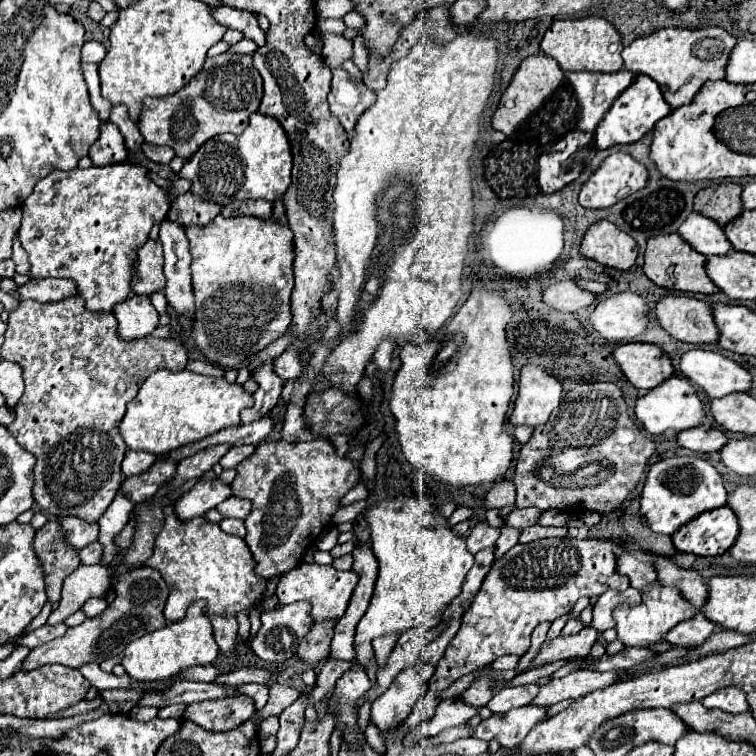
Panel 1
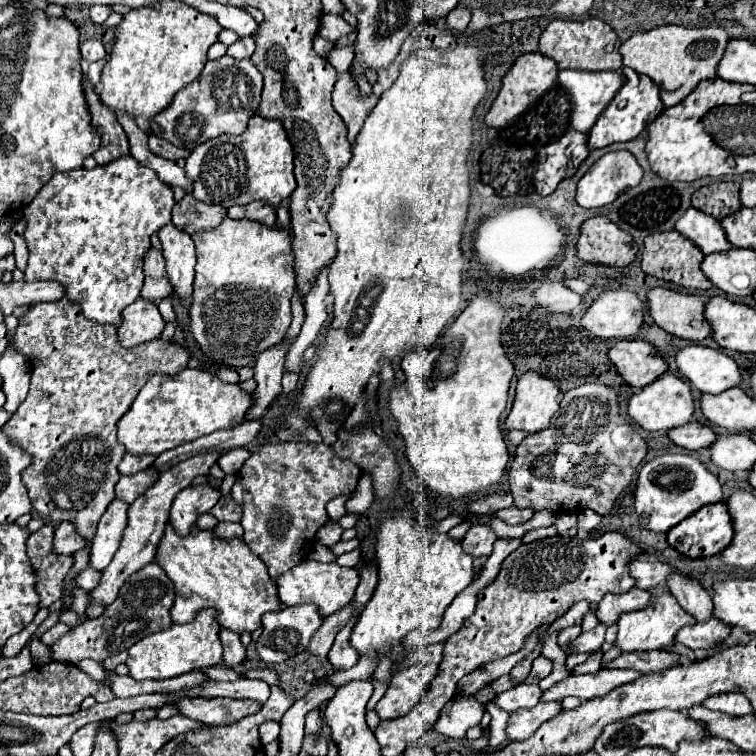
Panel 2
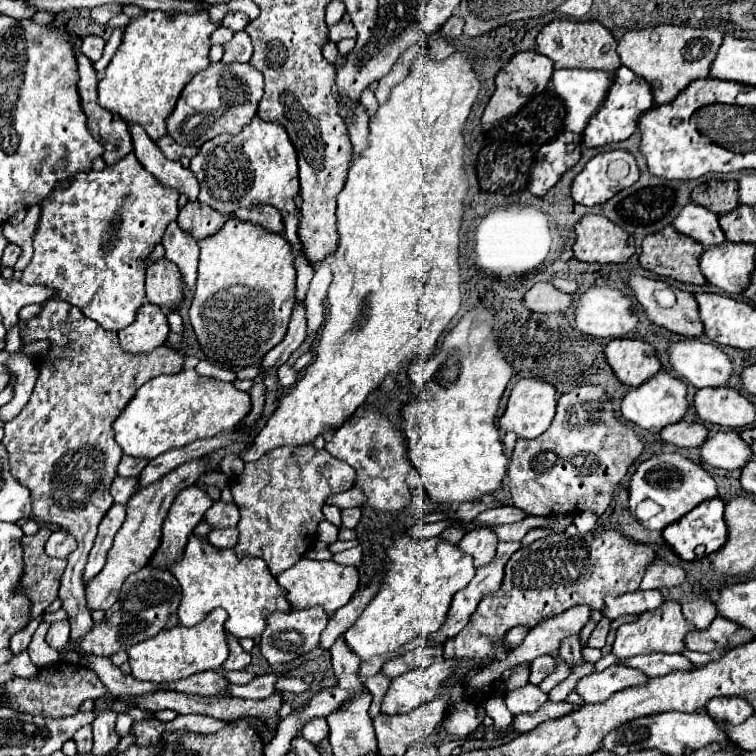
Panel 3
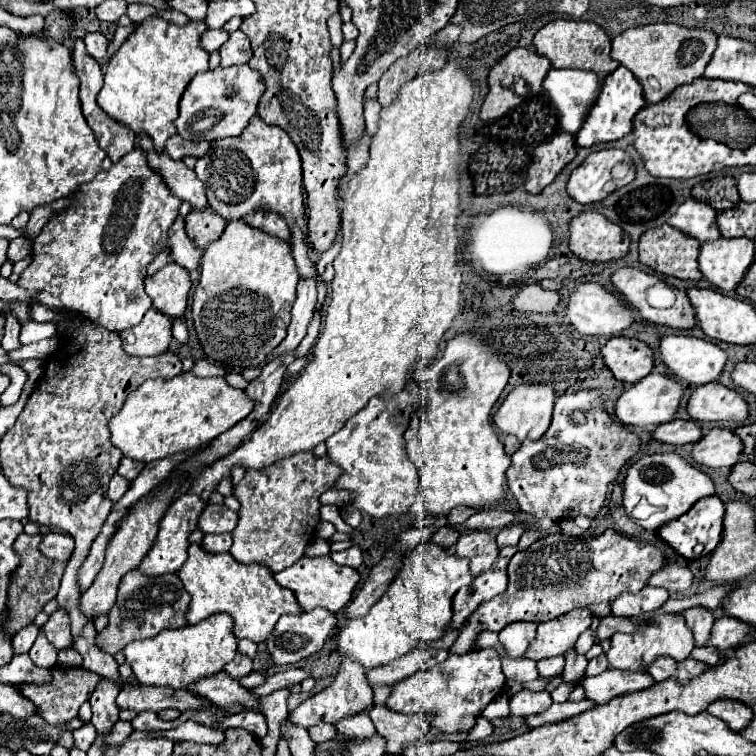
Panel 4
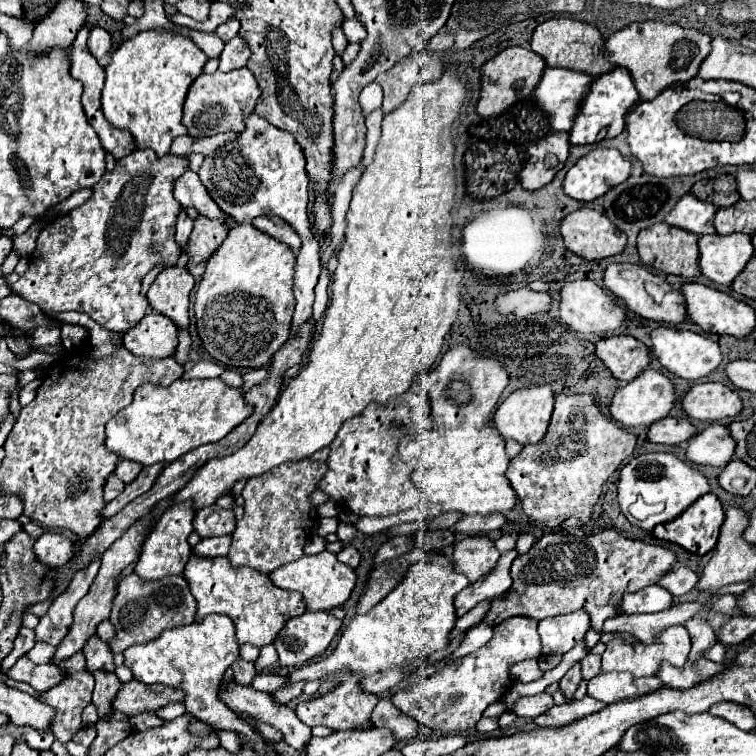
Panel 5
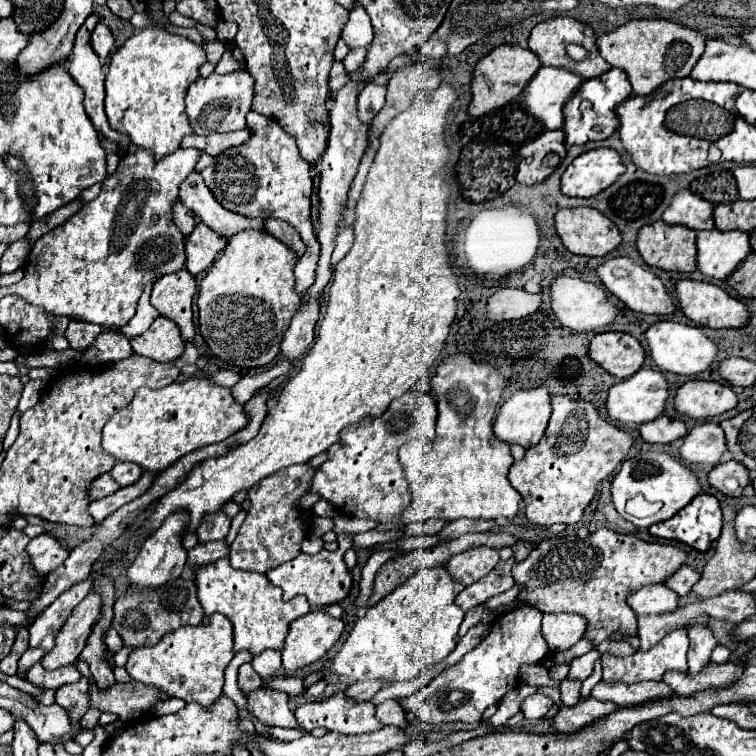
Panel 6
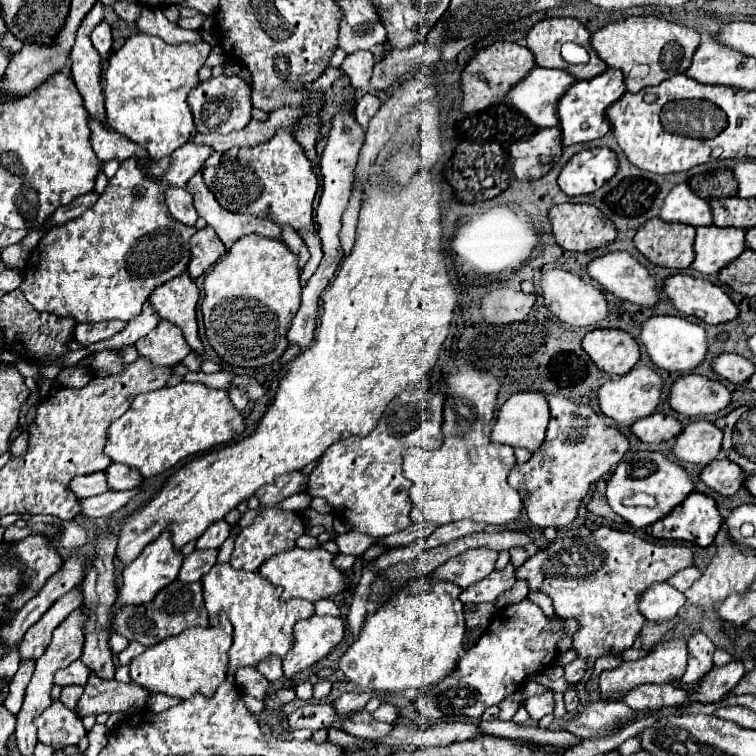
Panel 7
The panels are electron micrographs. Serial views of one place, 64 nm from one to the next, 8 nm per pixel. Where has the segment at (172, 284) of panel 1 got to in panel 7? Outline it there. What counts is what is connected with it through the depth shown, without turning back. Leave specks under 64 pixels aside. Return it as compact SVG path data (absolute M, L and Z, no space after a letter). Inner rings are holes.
M168 188L166 190L166 206L174 220L194 226L198 220L198 214L192 206L192 196L184 188Z

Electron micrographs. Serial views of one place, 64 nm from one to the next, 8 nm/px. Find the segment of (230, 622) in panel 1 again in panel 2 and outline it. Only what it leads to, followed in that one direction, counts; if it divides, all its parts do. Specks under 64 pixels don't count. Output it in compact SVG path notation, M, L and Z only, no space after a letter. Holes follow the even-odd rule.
M222 628L220 630L220 640L222 640L222 648L224 648L224 664L226 666L236 666L236 664L244 662L246 648L240 642L240 634L228 632L226 628Z

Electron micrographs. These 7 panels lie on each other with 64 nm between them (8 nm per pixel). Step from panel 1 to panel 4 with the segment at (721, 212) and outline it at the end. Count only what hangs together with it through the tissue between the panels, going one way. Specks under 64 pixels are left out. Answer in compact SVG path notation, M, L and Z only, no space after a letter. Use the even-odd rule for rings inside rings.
M714 176L704 182L698 182L692 188L692 198L698 202L710 204L716 212L724 212L734 208L740 202L736 178L732 176Z

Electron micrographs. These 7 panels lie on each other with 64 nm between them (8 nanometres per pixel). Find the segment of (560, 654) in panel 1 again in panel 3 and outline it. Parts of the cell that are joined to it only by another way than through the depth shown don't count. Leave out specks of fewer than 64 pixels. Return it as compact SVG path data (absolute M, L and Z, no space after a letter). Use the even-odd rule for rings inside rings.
M602 618L602 620L596 624L596 628L592 630L586 646L588 646L588 648L602 648L602 646L604 646L604 640L606 640L606 634L608 634L608 628L610 628L608 618Z

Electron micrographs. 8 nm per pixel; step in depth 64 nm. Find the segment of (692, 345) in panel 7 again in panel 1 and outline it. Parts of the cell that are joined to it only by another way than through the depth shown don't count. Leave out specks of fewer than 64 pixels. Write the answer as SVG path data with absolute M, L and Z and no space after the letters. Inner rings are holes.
M694 348L682 354L680 370L710 398L722 398L732 392L748 392L752 388L748 370L718 352Z

